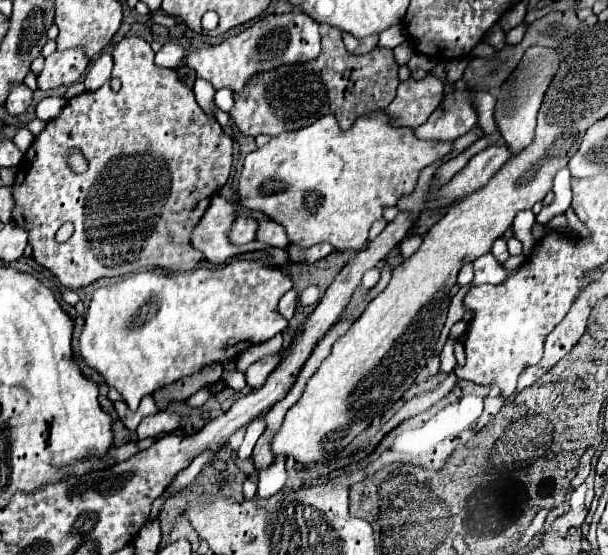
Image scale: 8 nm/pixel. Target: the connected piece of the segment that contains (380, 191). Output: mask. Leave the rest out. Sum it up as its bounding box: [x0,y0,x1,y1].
[239,110,453,250]

